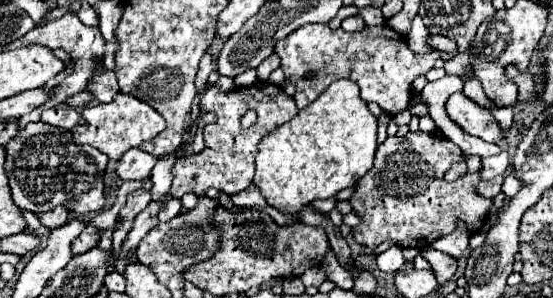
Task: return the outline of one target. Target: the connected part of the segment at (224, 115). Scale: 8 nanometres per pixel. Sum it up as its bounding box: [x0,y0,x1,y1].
[119,83,299,257]

